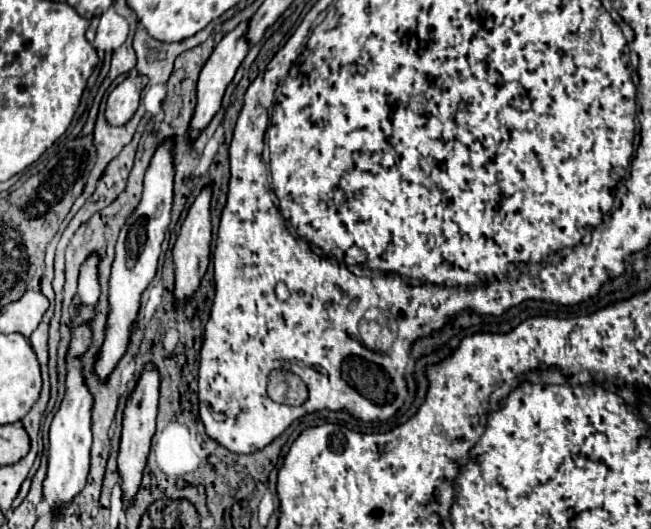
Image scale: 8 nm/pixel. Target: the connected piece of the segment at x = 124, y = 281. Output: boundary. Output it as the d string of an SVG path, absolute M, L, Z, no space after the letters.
M164 142L146 172L144 178L144 194L142 202L130 216L130 220L122 226L118 242L116 242L116 252L114 252L114 262L112 262L112 274L110 274L110 290L108 290L108 322L106 322L106 332L104 332L104 342L96 354L94 360L94 374L102 380L108 382L110 374L126 354L130 346L130 338L136 326L138 310L140 310L140 298L146 286L152 282L158 266L158 256L160 256L160 244L164 240L164 234L170 224L170 208L172 208L172 178L174 178L174 166L172 166L172 142Z

